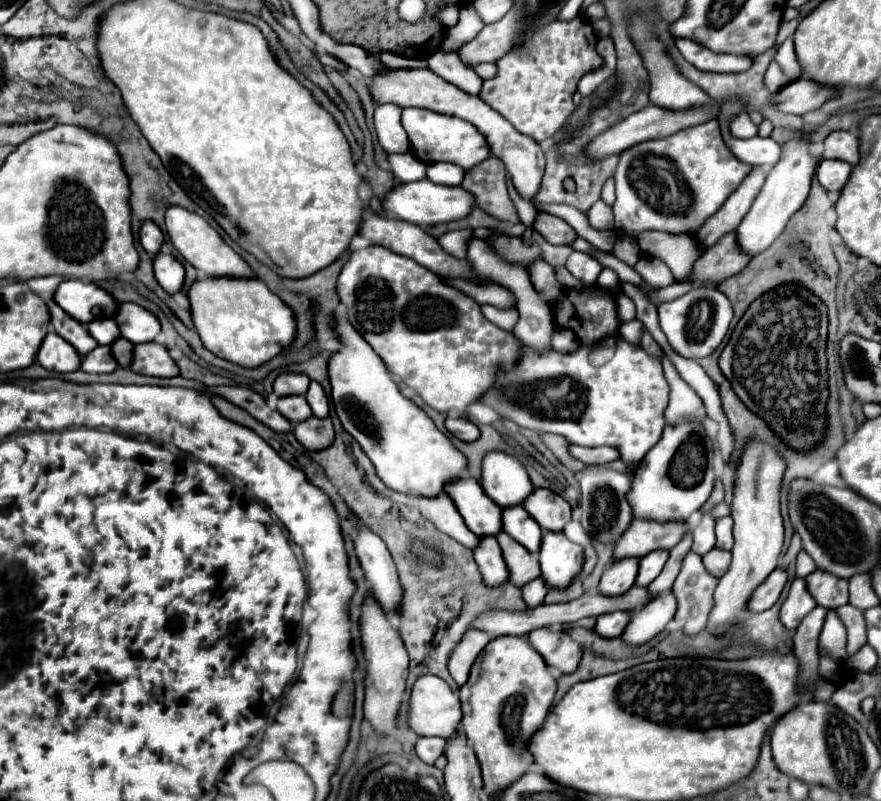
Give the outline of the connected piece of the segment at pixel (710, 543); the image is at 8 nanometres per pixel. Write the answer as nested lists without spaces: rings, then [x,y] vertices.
[[[702,514],[700,524],[692,530],[694,536],[694,552],[698,552],[700,556],[704,556],[710,548],[714,548],[716,544],[716,536],[714,536],[714,518],[710,514]]]

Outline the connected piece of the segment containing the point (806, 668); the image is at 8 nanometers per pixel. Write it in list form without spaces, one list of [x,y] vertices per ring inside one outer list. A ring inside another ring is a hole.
[[[816,606],[798,626],[794,634],[794,654],[800,662],[800,684],[798,688],[802,690],[812,678],[818,674],[818,636],[824,626],[828,610],[822,606]]]

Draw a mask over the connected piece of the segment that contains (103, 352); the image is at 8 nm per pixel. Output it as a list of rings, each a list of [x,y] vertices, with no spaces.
[[[98,346],[82,358],[80,368],[84,372],[92,372],[92,374],[108,374],[108,372],[114,372],[118,368],[118,362],[114,360],[110,346]]]

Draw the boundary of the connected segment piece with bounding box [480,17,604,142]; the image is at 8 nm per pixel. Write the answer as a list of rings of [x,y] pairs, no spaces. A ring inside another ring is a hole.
[[[580,17],[568,22],[552,21],[526,44],[522,56],[504,54],[496,62],[498,72],[494,78],[484,80],[480,98],[500,112],[520,134],[530,136],[536,142],[552,138],[568,124],[568,118],[576,110],[572,96],[578,80],[604,64],[602,56],[596,52],[597,42],[590,22]]]

